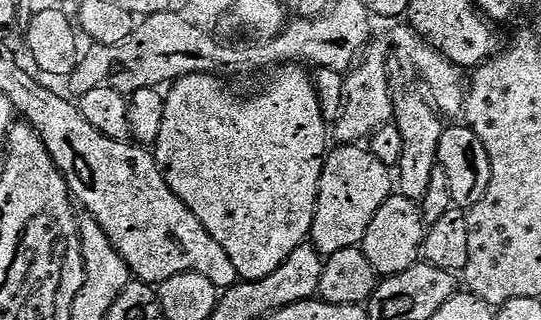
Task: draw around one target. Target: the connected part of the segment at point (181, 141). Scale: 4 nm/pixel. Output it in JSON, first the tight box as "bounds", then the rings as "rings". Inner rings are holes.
{"bounds":[155,62,331,280],"rings":[[[296,62],[276,68],[270,74],[273,76],[254,95],[236,95],[228,87],[230,84],[219,75],[185,75],[176,80],[165,95],[163,125],[159,129],[159,137],[155,144],[156,161],[161,167],[167,185],[176,193],[179,201],[183,201],[183,205],[187,205],[187,209],[191,209],[191,213],[195,213],[195,217],[199,217],[203,229],[207,229],[207,233],[211,233],[211,237],[215,237],[215,241],[219,241],[219,245],[223,245],[227,257],[231,257],[231,265],[235,265],[237,274],[242,280],[262,279],[275,273],[275,269],[279,269],[279,265],[283,265],[283,261],[287,261],[287,257],[291,257],[291,253],[295,253],[295,249],[299,249],[299,245],[310,238],[313,229],[319,181],[323,173],[327,148],[331,143],[331,135],[330,132],[329,135],[325,132],[327,120],[317,96],[317,84],[314,76],[308,75],[304,69],[306,70],[304,66],[298,65]]]}

